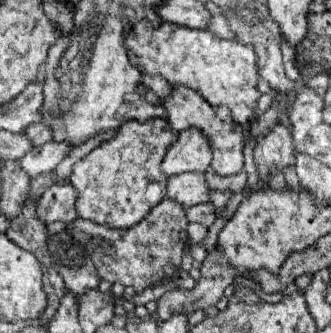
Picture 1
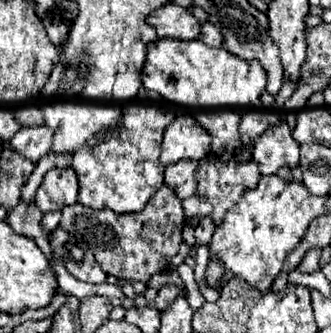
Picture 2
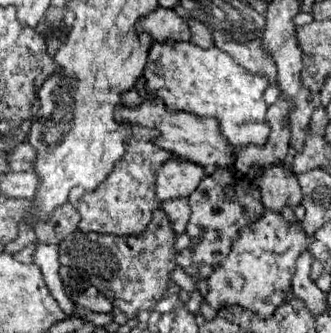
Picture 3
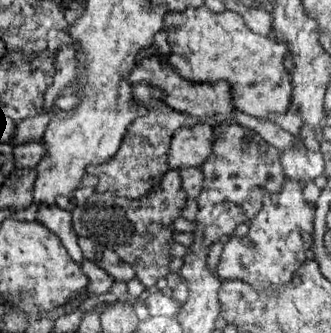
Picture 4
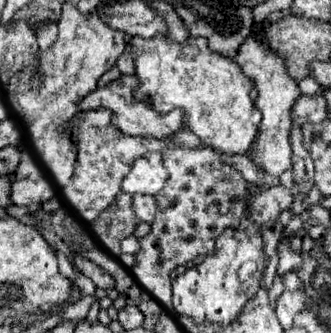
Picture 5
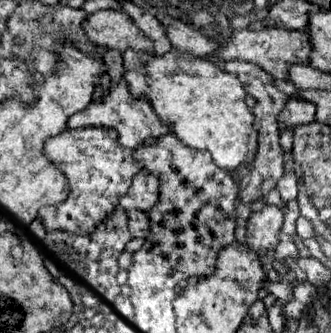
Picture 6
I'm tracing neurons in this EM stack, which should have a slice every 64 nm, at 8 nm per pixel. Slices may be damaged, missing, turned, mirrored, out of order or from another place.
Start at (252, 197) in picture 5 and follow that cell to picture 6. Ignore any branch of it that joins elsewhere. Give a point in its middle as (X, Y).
(262, 229)

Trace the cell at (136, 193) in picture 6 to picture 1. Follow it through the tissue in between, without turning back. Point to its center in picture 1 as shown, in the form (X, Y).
(192, 152)

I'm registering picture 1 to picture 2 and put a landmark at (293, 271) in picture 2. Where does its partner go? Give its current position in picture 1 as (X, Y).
(293, 281)

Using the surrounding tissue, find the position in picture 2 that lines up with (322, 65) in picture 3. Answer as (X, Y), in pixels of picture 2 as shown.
(325, 68)

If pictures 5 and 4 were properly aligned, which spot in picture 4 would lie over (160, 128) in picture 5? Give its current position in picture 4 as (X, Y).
(199, 100)

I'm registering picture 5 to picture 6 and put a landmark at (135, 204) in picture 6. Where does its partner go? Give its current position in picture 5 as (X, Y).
(138, 190)

